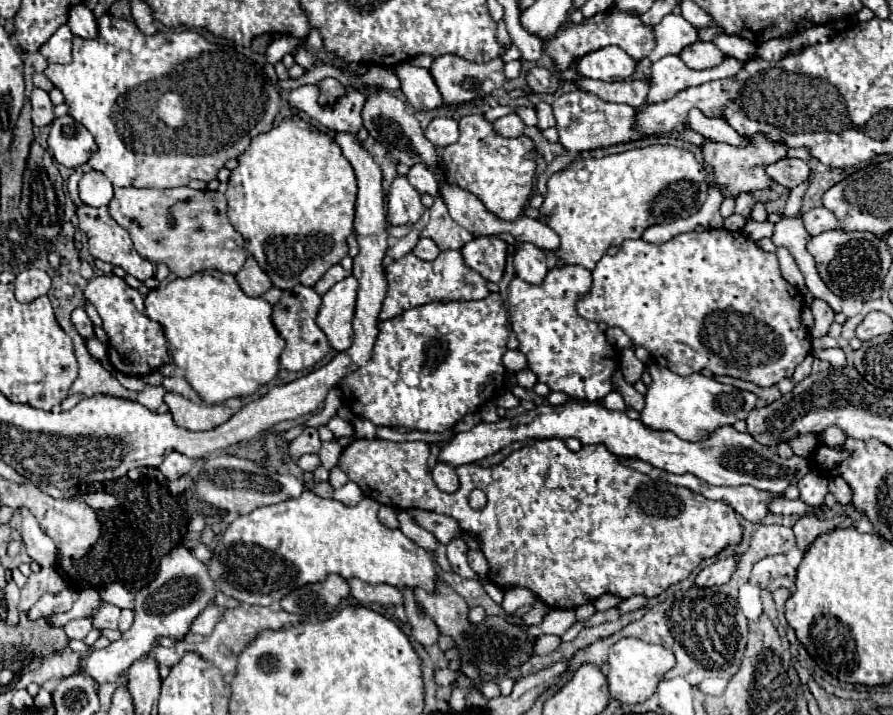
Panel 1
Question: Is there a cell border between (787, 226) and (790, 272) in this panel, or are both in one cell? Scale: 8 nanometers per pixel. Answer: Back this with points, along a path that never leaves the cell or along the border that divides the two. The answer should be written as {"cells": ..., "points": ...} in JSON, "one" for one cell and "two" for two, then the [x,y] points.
{"cells":"two","points":[[777,246],[785,247],[790,251],[798,264],[798,269],[800,269],[804,276],[806,289]]}

